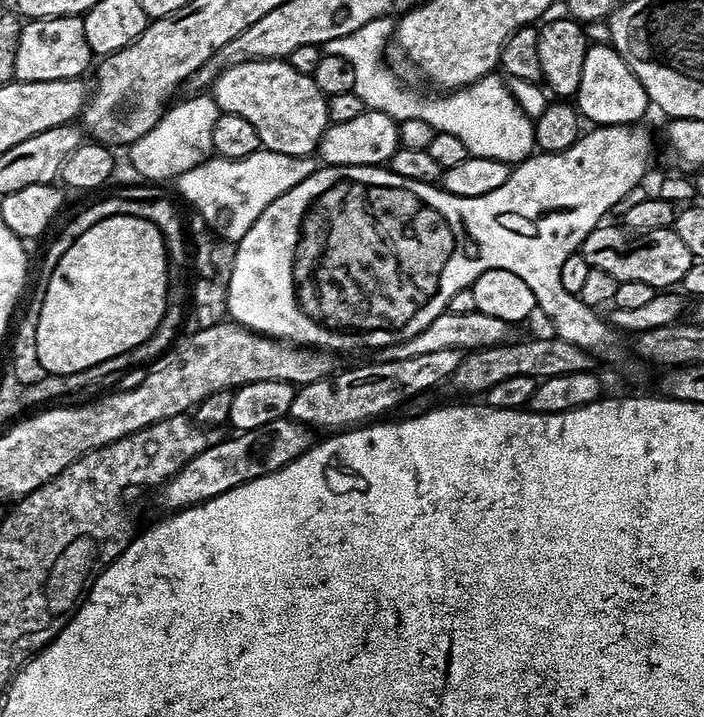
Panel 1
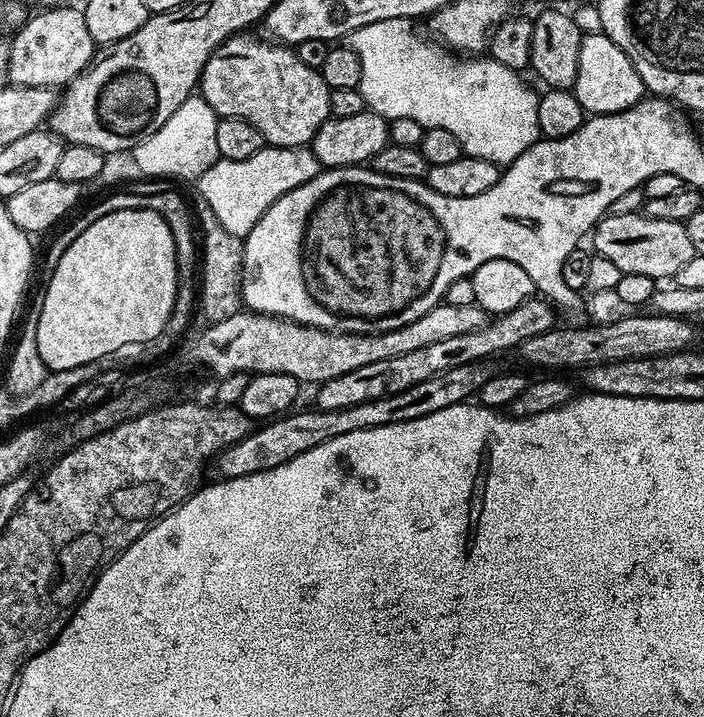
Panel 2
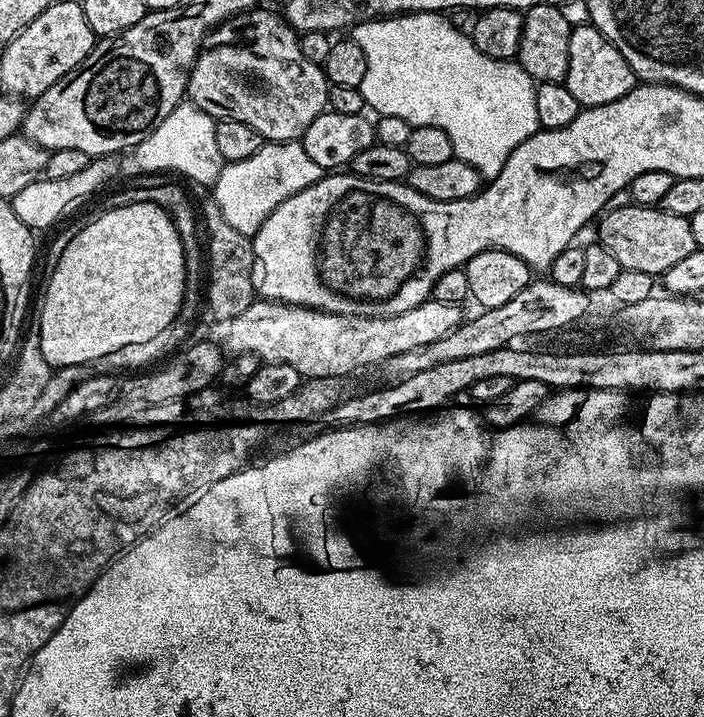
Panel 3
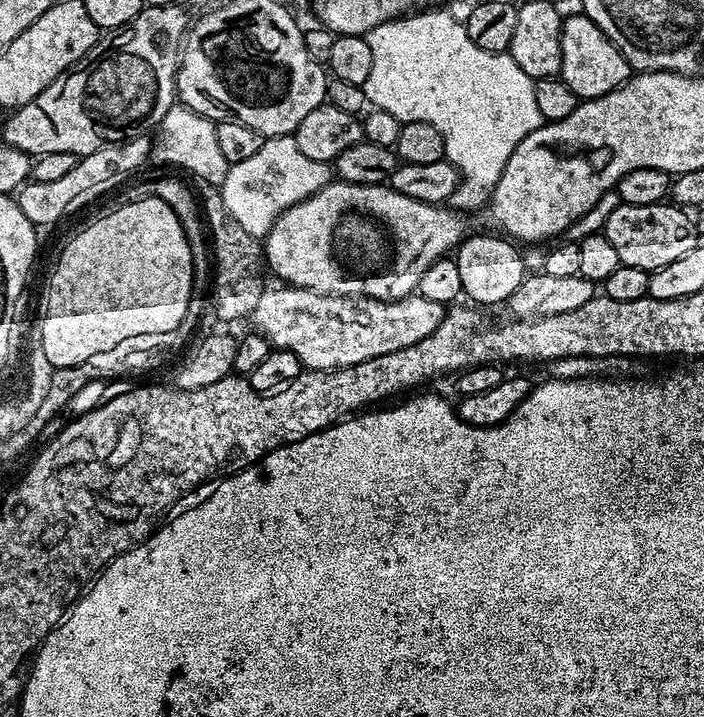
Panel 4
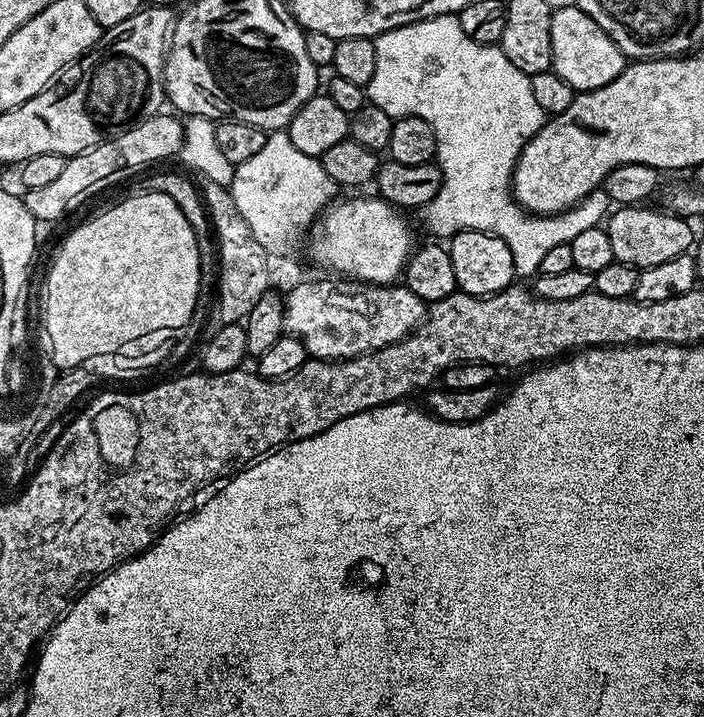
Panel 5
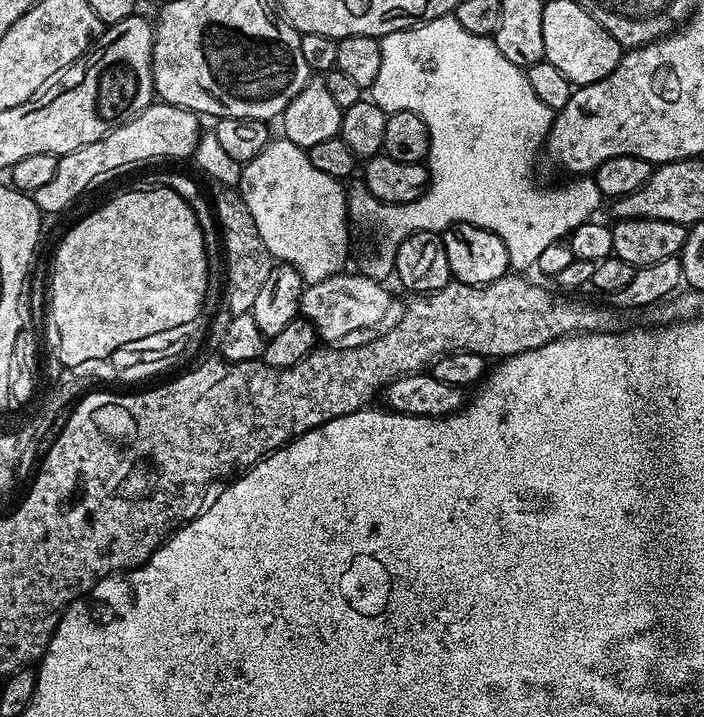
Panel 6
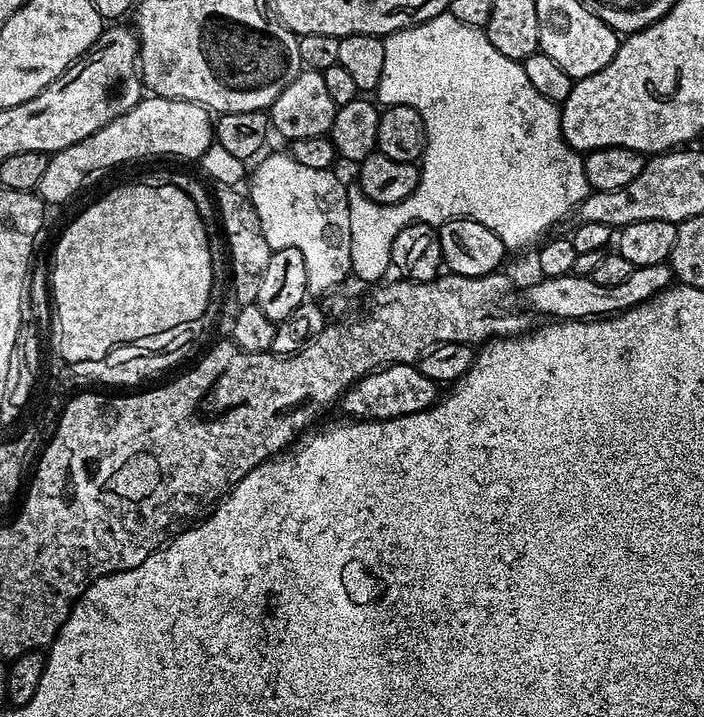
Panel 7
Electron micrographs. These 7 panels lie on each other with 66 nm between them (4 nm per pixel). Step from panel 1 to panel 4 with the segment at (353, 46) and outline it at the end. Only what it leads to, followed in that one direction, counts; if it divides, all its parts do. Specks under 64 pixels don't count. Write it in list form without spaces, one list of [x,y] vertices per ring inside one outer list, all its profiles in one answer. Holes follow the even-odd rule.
[[[420,12],[417,16],[412,15],[405,14],[397,19],[388,20],[385,24],[374,26],[374,30],[367,32],[366,39],[370,50],[374,54],[374,67],[370,69],[370,78],[366,78],[366,82],[362,87],[368,99],[368,104],[372,108],[386,110],[386,114],[394,114],[394,118],[398,118],[405,124],[410,122],[430,122],[430,126],[434,126],[434,130],[438,130],[438,134],[442,134],[444,159],[449,160],[460,171],[460,185],[454,190],[450,201],[451,207],[461,213],[469,214],[468,212],[474,211],[475,208],[483,209],[487,205],[492,198],[492,192],[496,189],[498,178],[502,174],[510,154],[514,154],[518,142],[522,142],[522,138],[526,138],[526,134],[540,128],[542,121],[538,114],[538,101],[534,98],[536,81],[529,78],[526,70],[522,70],[522,66],[518,66],[518,62],[514,62],[514,58],[509,56],[507,52],[487,52],[478,46],[474,46],[474,42],[470,42],[468,37],[467,27],[461,21],[459,24],[450,13]]]

